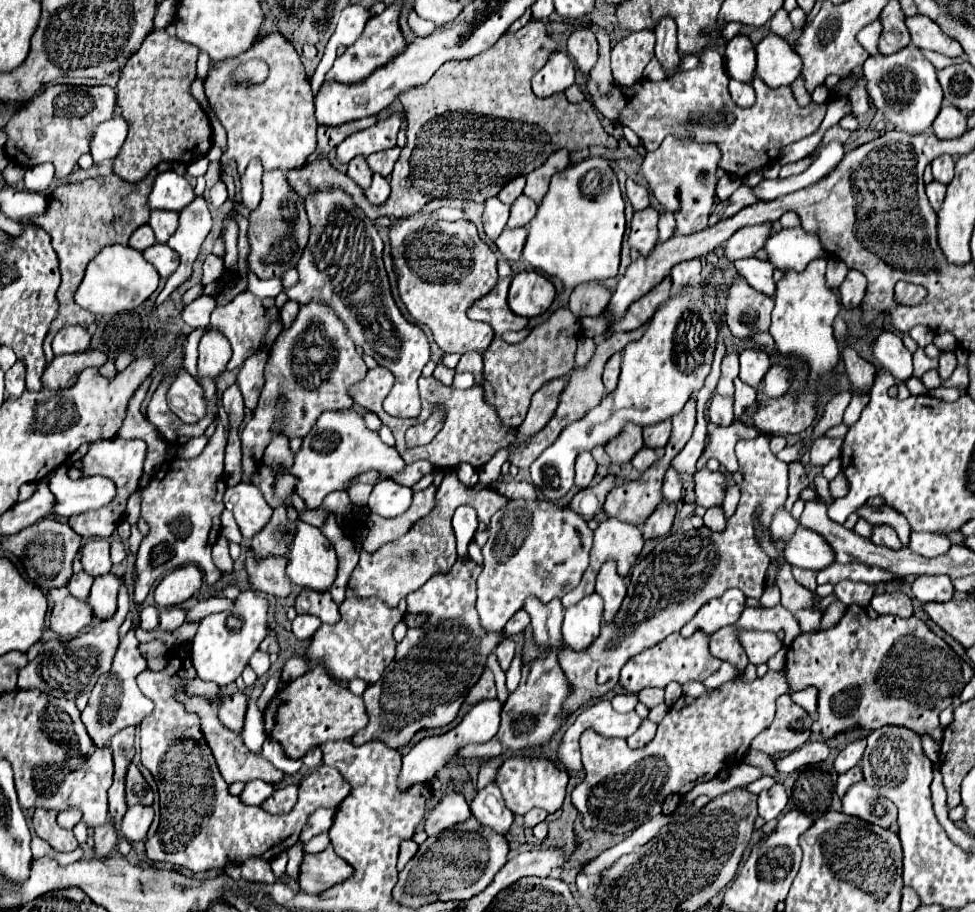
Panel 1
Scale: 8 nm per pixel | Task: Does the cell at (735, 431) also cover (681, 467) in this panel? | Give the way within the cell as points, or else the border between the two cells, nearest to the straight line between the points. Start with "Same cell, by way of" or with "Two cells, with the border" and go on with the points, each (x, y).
Two cells, with the border (696, 471), (697, 461), (699, 460), (699, 457), (703, 454), (704, 448), (707, 446), (708, 431)

